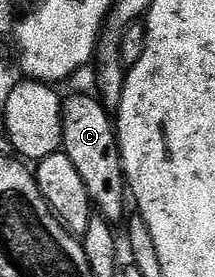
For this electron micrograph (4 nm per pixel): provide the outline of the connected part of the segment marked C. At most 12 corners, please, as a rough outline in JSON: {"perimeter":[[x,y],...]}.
{"perimeter":[[91,95],[63,102],[62,150],[97,214],[128,215],[111,112]]}

